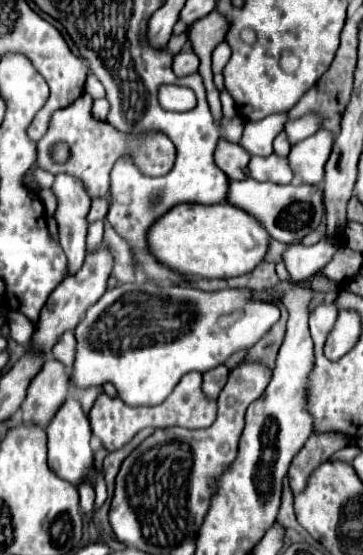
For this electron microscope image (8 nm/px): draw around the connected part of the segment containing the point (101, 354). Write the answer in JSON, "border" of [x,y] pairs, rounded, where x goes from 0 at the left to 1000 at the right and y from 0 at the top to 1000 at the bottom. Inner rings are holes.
{"border":[[[331,512],[320,515],[314,523],[292,523],[292,530],[275,537],[275,544],[264,544],[259,551],[248,551],[231,566],[231,573],[215,580],[209,595],[204,595],[204,605],[209,605],[209,641],[204,641],[204,663],[198,663],[198,674],[193,674],[193,692],[204,699],[253,699],[253,695],[287,695],[292,688],[314,692],[325,699],[325,710],[331,717],[358,728],[358,732],[424,732],[424,728],[441,728],[474,703],[479,695],[496,688],[496,681],[518,670],[573,670],[606,656],[617,656],[645,634],[667,631],[667,627],[689,627],[700,623],[771,573],[771,555],[755,551],[755,548],[733,548],[733,544],[705,544],[694,541],[694,526],[689,523],[612,523],[612,526],[551,526],[551,523],[534,523],[523,515],[468,515],[468,530],[446,530],[446,519],[424,519],[419,512]]]}

